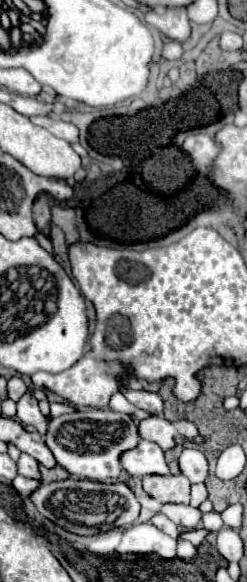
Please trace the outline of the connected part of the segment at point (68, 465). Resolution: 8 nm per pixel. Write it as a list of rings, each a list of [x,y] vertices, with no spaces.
[[[79,409],[69,415],[55,417],[49,421],[43,439],[51,449],[57,465],[63,467],[69,475],[101,483],[117,479],[121,471],[121,451],[133,449],[139,443],[137,425],[131,421],[131,417],[113,409]]]

